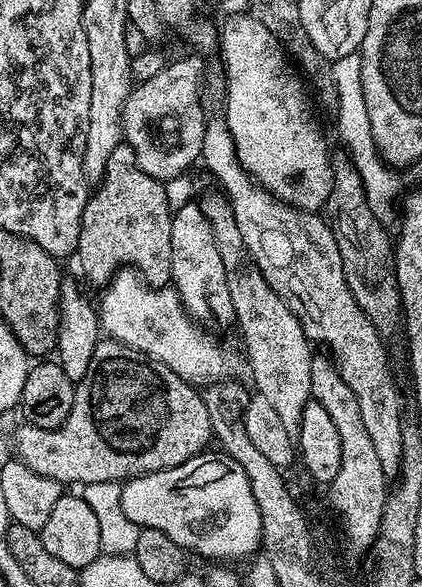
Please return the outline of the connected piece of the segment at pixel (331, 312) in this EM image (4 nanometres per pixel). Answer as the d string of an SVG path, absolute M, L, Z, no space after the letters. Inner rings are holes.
M210 117L203 132L203 148L200 161L217 177L220 189L230 204L233 205L235 224L239 228L239 236L243 236L243 244L252 256L253 263L261 269L267 284L291 308L291 312L299 320L303 332L310 343L325 342L328 357L337 367L339 376L355 392L355 400L359 400L359 412L363 416L363 425L367 427L367 436L371 436L375 452L379 455L379 465L383 467L386 479L396 479L401 470L403 460L403 432L401 423L401 396L397 392L397 384L393 380L393 370L389 367L389 354L385 351L386 339L367 320L363 308L355 304L355 296L351 296L351 288L347 288L347 280L343 276L343 256L339 256L339 244L332 226L320 213L297 210L286 202L279 202L272 194L250 178L248 172L241 167L235 152L233 138L224 117Z

